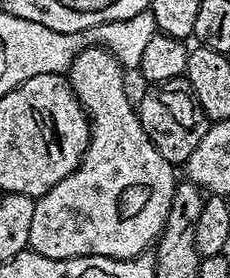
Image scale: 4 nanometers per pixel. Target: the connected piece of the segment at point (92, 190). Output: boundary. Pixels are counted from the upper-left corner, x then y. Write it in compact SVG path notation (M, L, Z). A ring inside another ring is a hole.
M88 46L72 62L68 73L70 89L82 103L90 122L90 144L78 169L56 182L48 194L37 197L32 210L32 234L29 251L44 258L66 261L77 256L107 256L127 260L141 256L161 236L172 206L176 187L175 165L169 164L142 129L135 105L126 93L122 64L101 46Z

